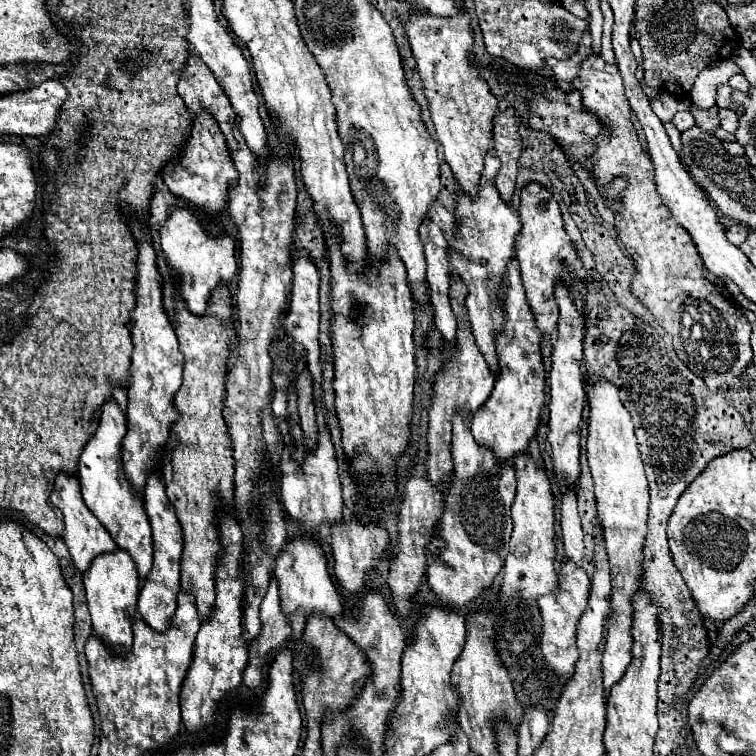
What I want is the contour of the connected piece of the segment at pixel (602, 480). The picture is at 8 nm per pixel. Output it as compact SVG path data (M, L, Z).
M586 373L584 391L590 403L590 421L588 421L588 465L596 491L596 507L598 517L604 525L606 551L610 559L610 577L612 577L612 611L608 619L608 637L602 659L604 673L604 693L610 693L610 687L624 675L628 661L632 659L632 595L640 587L642 577L642 549L648 521L648 481L644 475L644 465L640 459L640 451L636 445L634 423L628 409L622 405L618 397L618 387L604 379L598 373Z

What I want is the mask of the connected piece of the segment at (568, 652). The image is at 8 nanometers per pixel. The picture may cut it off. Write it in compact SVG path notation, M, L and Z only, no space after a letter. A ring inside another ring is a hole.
M566 559L562 563L562 569L558 573L558 591L550 595L542 595L538 599L540 615L542 615L542 655L546 663L556 671L556 675L570 679L574 673L574 663L578 661L578 649L576 649L576 623L580 615L586 609L588 603L588 591L590 591L590 579L582 567L578 567L574 561Z

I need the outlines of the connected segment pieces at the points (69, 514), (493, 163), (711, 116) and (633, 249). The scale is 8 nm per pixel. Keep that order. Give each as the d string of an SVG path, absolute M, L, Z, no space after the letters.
M60 471L54 479L54 491L52 491L52 503L62 511L64 515L64 533L62 533L62 539L72 555L72 561L76 563L76 567L80 571L88 569L88 565L92 563L92 559L96 555L102 555L102 553L108 553L108 551L116 551L118 545L112 541L110 533L104 529L104 525L96 519L96 515L84 505L84 499L82 499L82 493L80 493L80 479L78 475L68 475L64 471Z
M490 149L484 157L484 171L478 185L478 197L468 197L460 187L456 189L456 233L448 231L448 243L450 243L450 265L460 273L468 287L466 307L468 307L468 319L472 325L472 333L476 337L476 345L480 347L482 355L486 357L490 371L498 375L498 357L494 347L494 335L504 325L504 309L498 305L498 291L500 277L506 275L506 263L514 257L514 239L520 233L520 217L518 211L512 209L506 201L502 201L494 177L500 169L500 161Z
M690 109L690 113L698 113L696 115L696 127L708 131L708 133L714 133L718 127L720 127L720 121L718 121L718 109L710 109L710 111L702 111L702 109Z
M590 51L572 85L580 91L584 109L602 123L596 151L590 155L594 181L602 187L618 177L626 181L626 189L618 195L620 205L612 205L612 213L618 237L634 261L632 295L648 307L652 317L668 331L674 339L678 357L692 369L692 373L698 373L706 381L708 389L732 389L742 383L744 371L752 363L752 327L742 307L728 295L728 291L702 277L704 263L692 237L674 221L670 209L666 209L658 197L654 169L642 149L636 127L632 125L618 65L606 63L600 53Z

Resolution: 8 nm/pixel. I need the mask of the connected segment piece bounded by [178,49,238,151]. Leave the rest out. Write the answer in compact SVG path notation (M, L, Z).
M188 49L188 59L178 81L178 93L192 113L198 115L202 109L206 109L208 113L214 115L226 137L230 151L238 147L238 141L234 139L232 131L236 113L228 101L228 95L216 83L212 71L204 65L200 55L194 53L194 49Z

